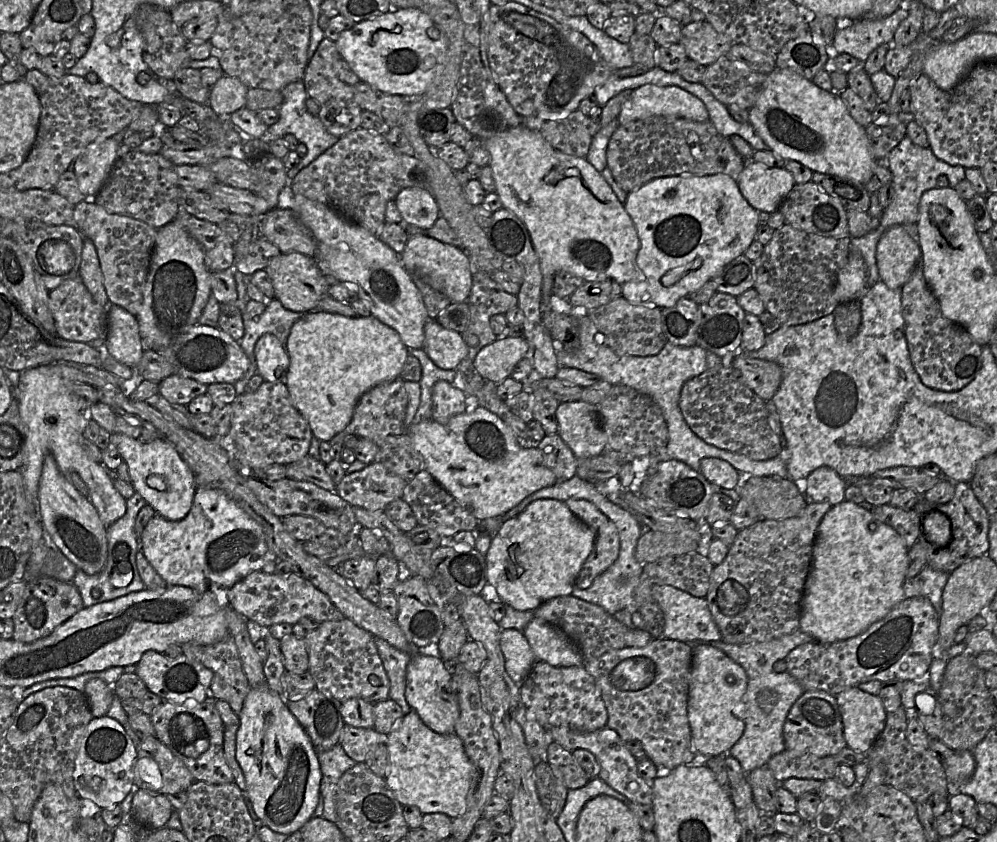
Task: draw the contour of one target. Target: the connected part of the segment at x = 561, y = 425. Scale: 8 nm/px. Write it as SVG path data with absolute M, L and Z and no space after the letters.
M584 401L562 402L556 411L557 434L577 459L602 455L607 436L597 416L597 405Z

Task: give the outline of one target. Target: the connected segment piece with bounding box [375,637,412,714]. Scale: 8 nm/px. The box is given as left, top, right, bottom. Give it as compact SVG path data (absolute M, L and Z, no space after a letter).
M375 637L375 644L389 680L388 698L402 708L403 714L407 714L412 708L405 698L405 675L412 654L397 649L380 637Z

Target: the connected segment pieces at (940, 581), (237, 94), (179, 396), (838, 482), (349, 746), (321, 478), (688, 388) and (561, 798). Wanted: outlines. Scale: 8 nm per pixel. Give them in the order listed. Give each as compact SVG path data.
M926 565L915 577L904 583L905 598L925 597L939 610L948 574Z
M224 75L210 87L208 105L215 114L229 117L245 107L248 90L238 79Z
M172 374L158 383L158 394L173 404L187 405L195 397L206 394L208 385Z
M822 466L806 479L805 497L809 502L828 502L832 506L845 500L847 480L835 470Z
M344 724L338 743L346 754L357 763L363 762L368 752L376 745L386 742L387 735L373 728L354 727Z
M309 455L288 464L287 477L312 482L323 489L336 491L336 483L327 473L325 464L320 459L315 459Z
M721 364L684 383L679 408L689 428L707 444L764 461L777 457L782 450L782 439L768 422L768 402L742 382L738 370Z
M552 742L546 761L535 761L534 778L540 801L550 817L556 820L563 810L568 790L579 789L591 778L572 753Z

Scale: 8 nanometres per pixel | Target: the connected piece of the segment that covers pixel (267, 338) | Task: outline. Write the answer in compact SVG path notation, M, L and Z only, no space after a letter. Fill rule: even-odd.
M272 334L262 335L256 342L257 373L267 382L284 383L290 360L285 346Z

